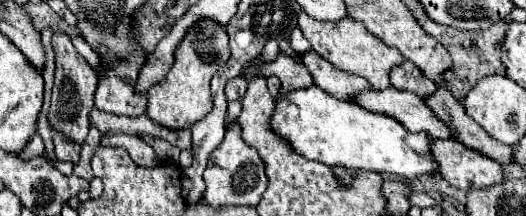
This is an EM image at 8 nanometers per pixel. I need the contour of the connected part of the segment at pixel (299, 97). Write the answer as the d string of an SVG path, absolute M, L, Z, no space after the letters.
M316 85L276 97L270 129L280 139L286 139L298 155L330 167L368 169L402 181L414 181L420 175L436 173L436 161L432 159L426 133L408 133L394 117L366 111L350 101L340 101Z

